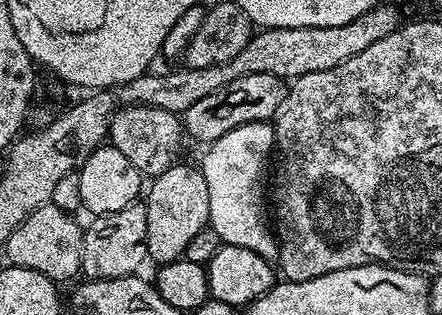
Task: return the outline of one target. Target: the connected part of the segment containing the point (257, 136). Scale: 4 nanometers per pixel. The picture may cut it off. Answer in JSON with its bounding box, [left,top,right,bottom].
[200,121,278,259]

